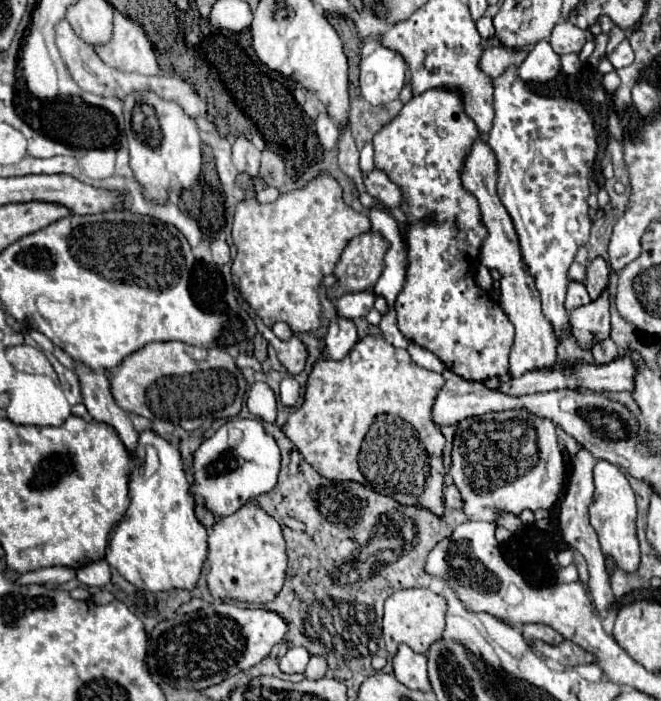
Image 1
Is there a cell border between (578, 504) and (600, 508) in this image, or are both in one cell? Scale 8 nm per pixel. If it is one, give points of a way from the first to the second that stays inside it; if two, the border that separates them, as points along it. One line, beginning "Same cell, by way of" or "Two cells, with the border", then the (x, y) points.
Two cells, with the border (597, 460), (593, 473), (595, 492), (593, 502), (589, 507), (589, 519), (592, 528), (594, 528), (598, 535), (600, 548), (609, 562)

